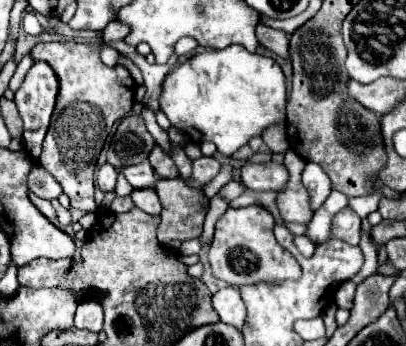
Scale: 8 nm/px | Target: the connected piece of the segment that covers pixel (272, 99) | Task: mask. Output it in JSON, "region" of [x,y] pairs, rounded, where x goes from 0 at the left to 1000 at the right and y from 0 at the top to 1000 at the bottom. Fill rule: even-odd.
{"region":[[[596,133],[512,145],[473,162],[409,220],[394,318],[463,405],[517,405],[547,445],[571,451],[616,399],[640,393],[650,370],[704,347],[704,225],[670,168],[616,156]]]}

